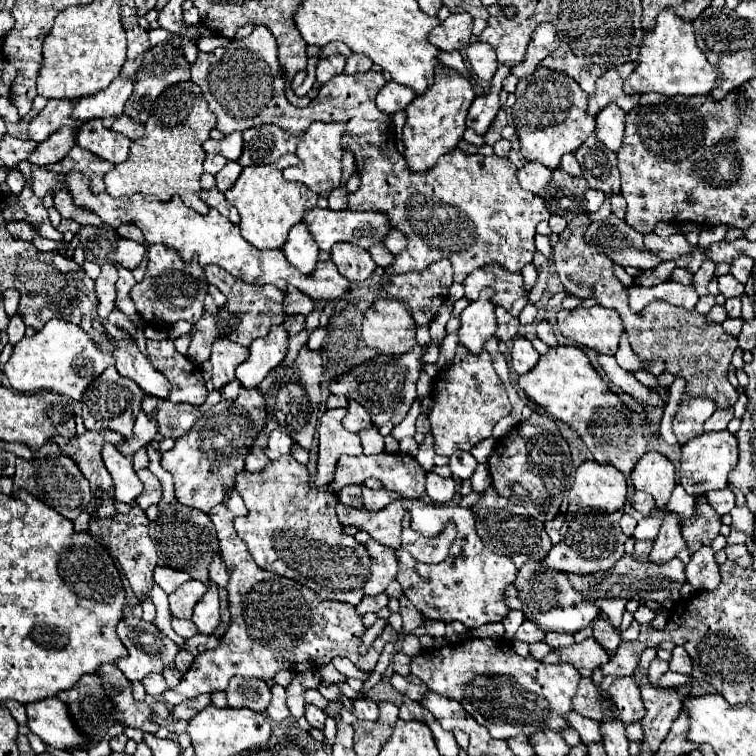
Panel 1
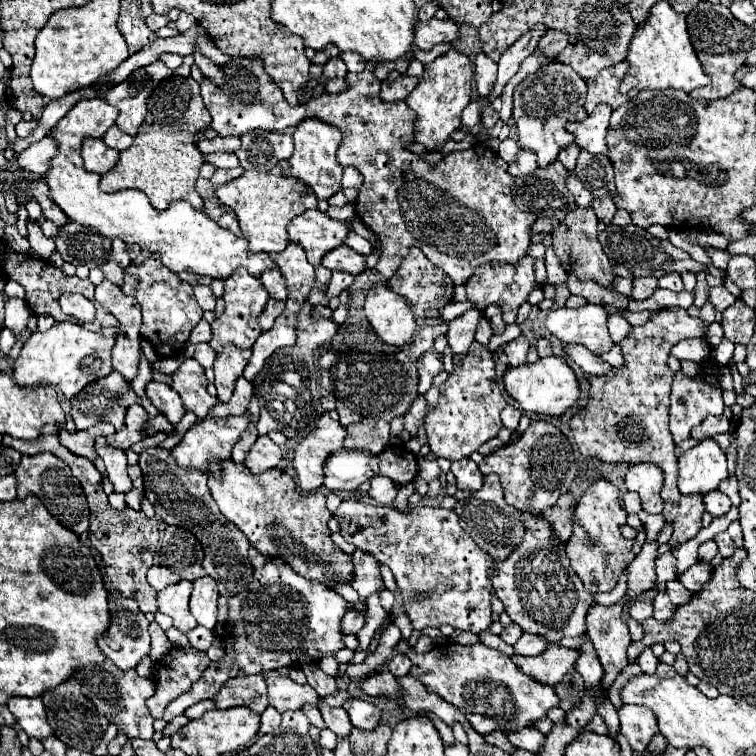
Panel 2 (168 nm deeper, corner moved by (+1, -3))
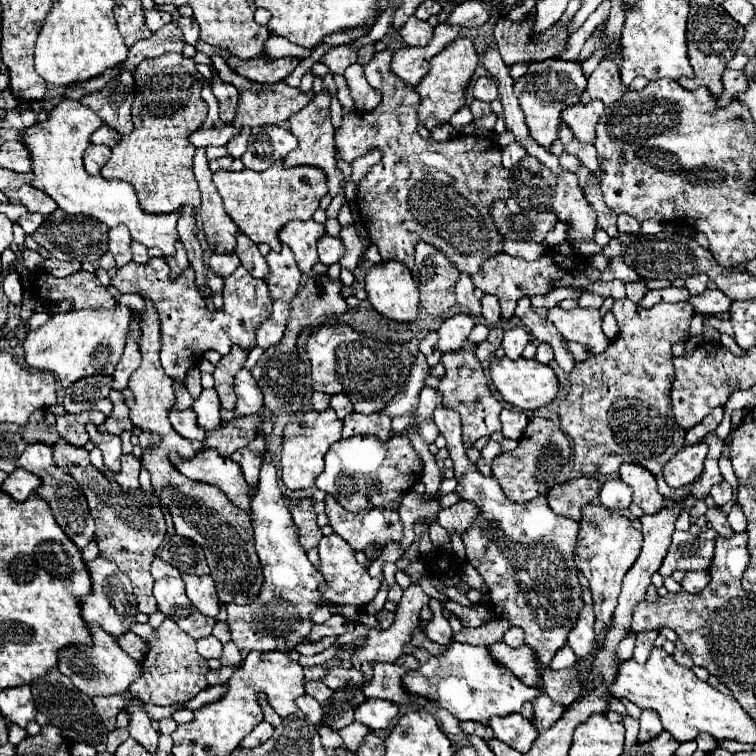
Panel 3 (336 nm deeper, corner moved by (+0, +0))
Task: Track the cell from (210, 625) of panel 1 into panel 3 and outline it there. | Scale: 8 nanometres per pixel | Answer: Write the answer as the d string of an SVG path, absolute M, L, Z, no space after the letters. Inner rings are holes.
M181 575L187 585L187 597L191 603L205 615L205 617L217 617L219 613L219 599L215 591L215 581L209 575Z

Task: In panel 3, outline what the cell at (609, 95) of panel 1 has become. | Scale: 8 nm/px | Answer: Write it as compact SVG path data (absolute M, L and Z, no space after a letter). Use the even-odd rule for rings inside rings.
M621 57L601 61L597 65L597 69L589 75L587 89L583 93L581 103L601 99L605 105L611 105L611 103L619 101L619 97L623 97L627 93L627 87L621 83L619 65L621 65Z

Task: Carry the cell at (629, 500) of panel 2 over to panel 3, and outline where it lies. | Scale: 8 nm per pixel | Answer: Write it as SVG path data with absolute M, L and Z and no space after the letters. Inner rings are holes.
M615 479L615 481L607 481L599 493L599 501L603 507L607 509L627 509L631 505L631 489Z

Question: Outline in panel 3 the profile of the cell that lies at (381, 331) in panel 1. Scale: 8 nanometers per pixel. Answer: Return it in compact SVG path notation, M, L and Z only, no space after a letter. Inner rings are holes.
M399 263L373 265L365 277L365 289L367 289L369 303L383 317L393 319L397 323L413 323L415 321L417 309L419 309L419 289L417 289L415 281L411 279L411 271L405 265L399 265Z

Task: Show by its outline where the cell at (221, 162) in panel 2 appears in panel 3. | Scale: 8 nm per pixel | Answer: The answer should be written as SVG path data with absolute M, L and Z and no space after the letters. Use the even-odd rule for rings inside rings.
M241 129L241 133L237 135L237 137L233 137L225 147L227 147L227 153L231 155L231 157L241 157L243 153L245 153L245 149L247 149L247 137L249 137L249 129Z

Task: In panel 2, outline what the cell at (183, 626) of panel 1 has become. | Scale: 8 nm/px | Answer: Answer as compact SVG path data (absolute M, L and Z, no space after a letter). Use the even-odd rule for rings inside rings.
M196 626L196 628L190 632L188 640L190 640L190 644L192 644L196 650L202 650L202 652L204 652L204 650L210 648L210 644L212 644L212 640L214 640L214 632L208 630L208 628Z

